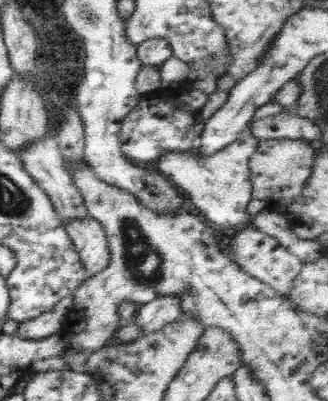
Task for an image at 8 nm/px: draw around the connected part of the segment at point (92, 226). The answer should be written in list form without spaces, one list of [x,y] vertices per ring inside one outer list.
[[[88,213],[85,217],[64,217],[63,226],[71,237],[86,274],[92,276],[108,267],[111,253],[106,232],[96,219]]]

